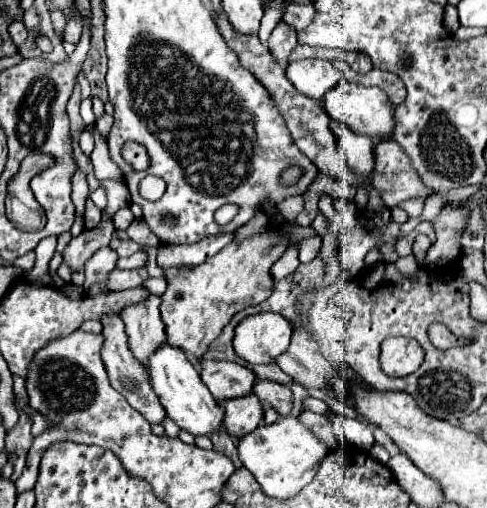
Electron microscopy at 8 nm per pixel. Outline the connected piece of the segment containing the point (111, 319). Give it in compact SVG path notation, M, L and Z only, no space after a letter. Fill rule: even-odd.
M107 315L103 321L103 335L105 335L105 343L103 343L103 351L101 351L101 357L103 357L103 363L105 363L105 369L109 373L109 379L111 379L111 385L123 393L129 401L129 405L133 409L137 409L149 423L157 423L161 425L163 419L167 417L165 415L165 409L161 407L161 401L157 399L151 383L149 383L149 377L147 377L147 371L145 367L133 357L133 353L129 351L129 345L127 345L127 333L125 333L125 325L123 321L117 317L117 315Z

